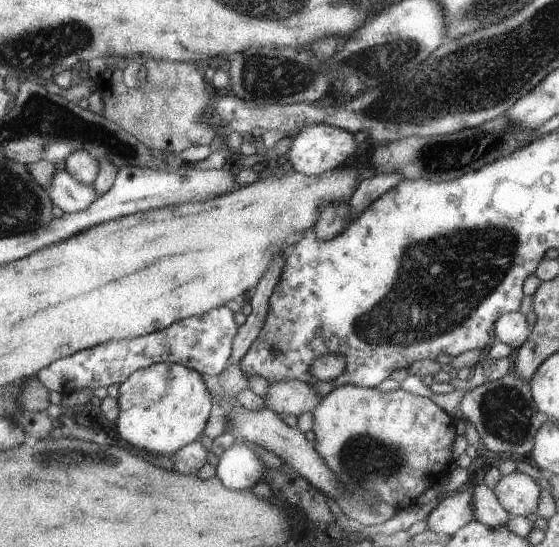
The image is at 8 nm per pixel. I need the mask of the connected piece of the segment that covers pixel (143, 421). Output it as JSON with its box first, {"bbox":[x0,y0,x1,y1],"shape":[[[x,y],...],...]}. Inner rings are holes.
{"bbox":[117,362,212,457],"shape":[[[168,362],[134,371],[119,385],[117,430],[120,437],[134,447],[166,457],[200,439],[212,407],[203,376],[192,368]]]}

